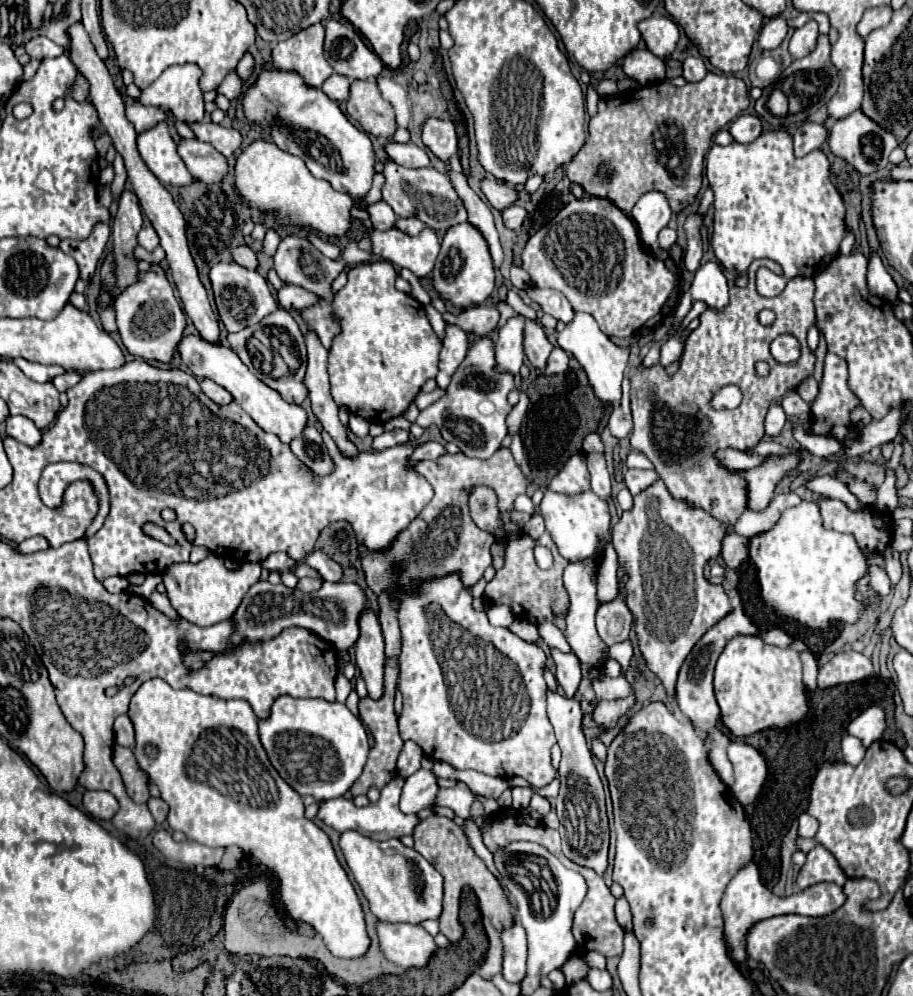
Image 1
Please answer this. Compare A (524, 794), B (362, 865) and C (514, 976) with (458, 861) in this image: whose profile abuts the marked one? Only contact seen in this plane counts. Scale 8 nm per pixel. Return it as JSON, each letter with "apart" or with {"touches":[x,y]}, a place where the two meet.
{"A":"apart","B":{"touches":[438,872]},"C":{"touches":[501,944]}}

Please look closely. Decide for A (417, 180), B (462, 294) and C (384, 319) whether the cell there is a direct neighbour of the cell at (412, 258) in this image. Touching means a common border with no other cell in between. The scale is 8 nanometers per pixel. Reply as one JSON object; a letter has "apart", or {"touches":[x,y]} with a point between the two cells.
{"A":{"touches":[432,229]},"B":{"touches":[436,257]},"C":{"touches":[391,263]}}

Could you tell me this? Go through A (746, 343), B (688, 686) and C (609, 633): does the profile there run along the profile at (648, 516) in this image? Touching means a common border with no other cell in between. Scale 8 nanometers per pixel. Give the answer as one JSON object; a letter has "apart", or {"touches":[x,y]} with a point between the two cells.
{"A":{"touches":[693,506]},"B":{"touches":[693,646]},"C":{"touches":[628,608]}}

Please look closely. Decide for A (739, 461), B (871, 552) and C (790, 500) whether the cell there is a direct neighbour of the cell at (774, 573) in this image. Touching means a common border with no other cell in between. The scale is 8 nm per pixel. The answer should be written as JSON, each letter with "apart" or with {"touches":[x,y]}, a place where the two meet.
{"A":"apart","B":{"touches":[842,532]},"C":{"touches":[776,521]}}

